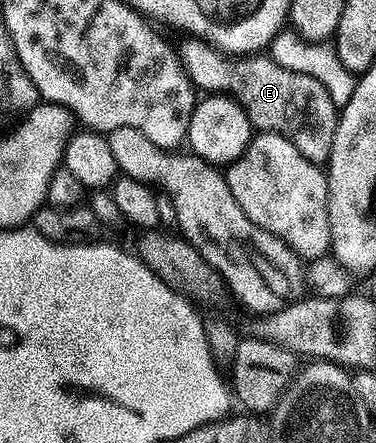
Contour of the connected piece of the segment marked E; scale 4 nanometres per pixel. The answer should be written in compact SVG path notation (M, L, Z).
M183 38L177 44L177 55L192 85L203 94L226 94L238 100L246 112L252 129L259 132L280 132L305 158L326 165L331 158L333 138L337 134L340 109L336 108L329 90L309 78L285 70L267 54L228 54L198 38Z

